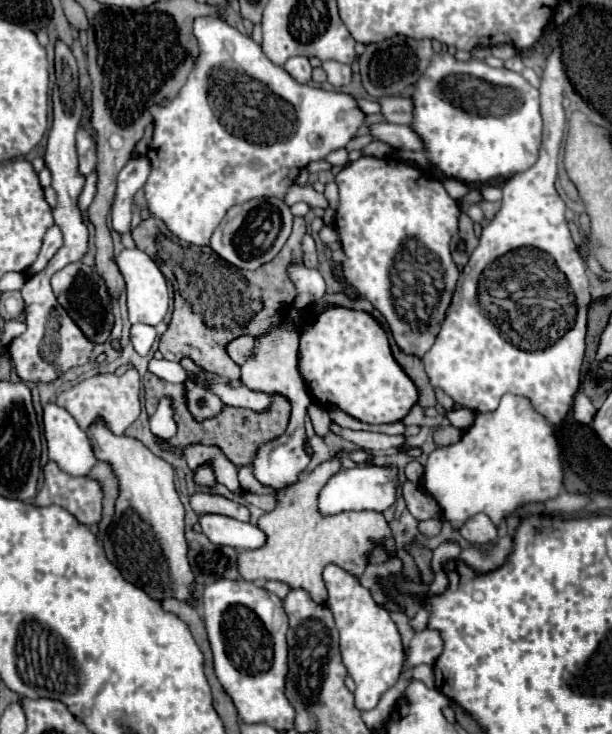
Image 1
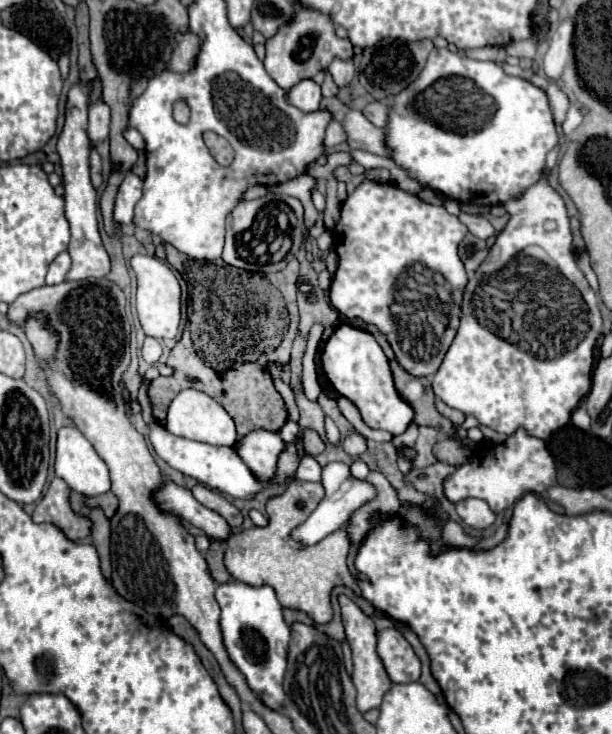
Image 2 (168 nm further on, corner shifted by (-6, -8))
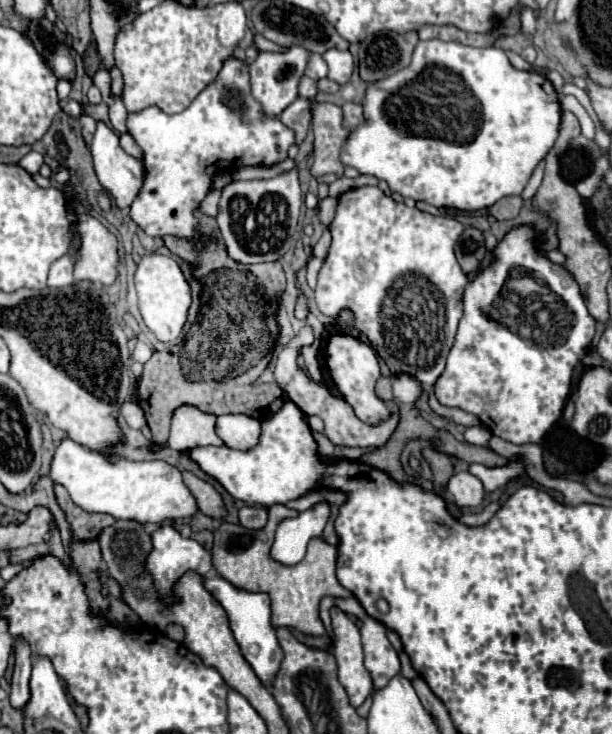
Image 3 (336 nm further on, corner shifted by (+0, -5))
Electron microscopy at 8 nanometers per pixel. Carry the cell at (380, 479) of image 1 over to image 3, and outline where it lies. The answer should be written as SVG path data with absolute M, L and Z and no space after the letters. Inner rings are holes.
M322 502L306 512L300 512L296 518L284 520L276 530L270 556L284 566L298 564L306 554L308 542L312 538L322 536L328 516L330 516L330 506Z

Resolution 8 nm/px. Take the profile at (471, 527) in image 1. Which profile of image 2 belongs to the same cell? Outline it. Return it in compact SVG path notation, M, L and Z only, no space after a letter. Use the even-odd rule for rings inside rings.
M464 499L456 505L456 511L460 515L460 519L472 527L472 529L480 529L486 531L494 525L494 513L490 511L488 503L482 499Z

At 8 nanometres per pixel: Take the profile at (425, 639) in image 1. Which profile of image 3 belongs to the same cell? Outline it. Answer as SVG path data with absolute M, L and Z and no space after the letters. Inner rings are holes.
M366 616L362 620L360 634L362 634L362 644L364 644L366 670L372 676L374 690L380 690L382 686L390 682L390 678L400 674L398 654L386 638L386 628L374 618Z

